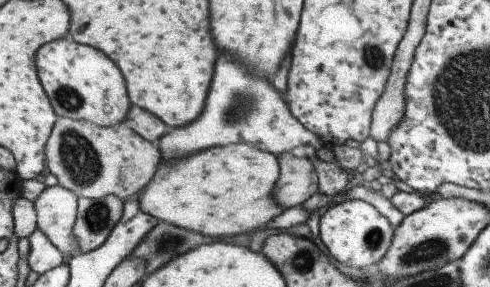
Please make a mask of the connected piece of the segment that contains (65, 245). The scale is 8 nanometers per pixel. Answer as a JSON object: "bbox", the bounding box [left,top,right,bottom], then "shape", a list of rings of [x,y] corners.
{"bbox":[32,184,79,256],"shape":[[[56,184],[43,188],[32,205],[36,216],[35,228],[47,236],[61,256],[77,256],[79,248],[72,232],[77,210],[75,194]]]}

